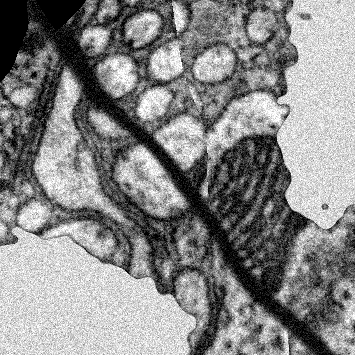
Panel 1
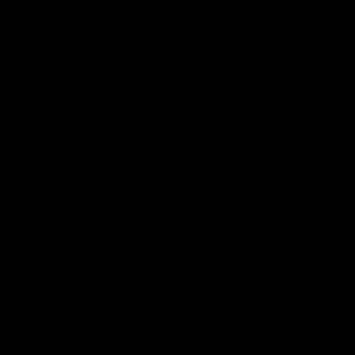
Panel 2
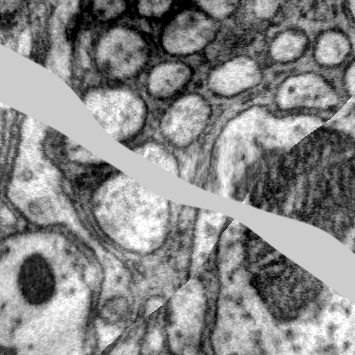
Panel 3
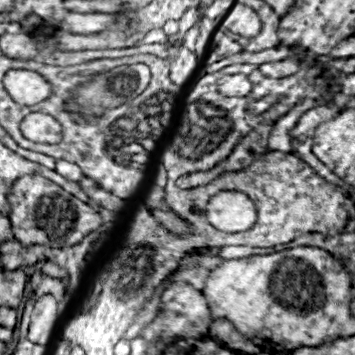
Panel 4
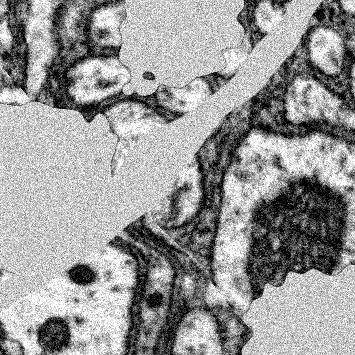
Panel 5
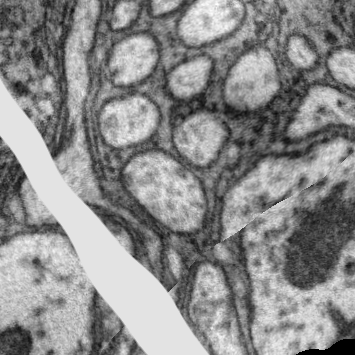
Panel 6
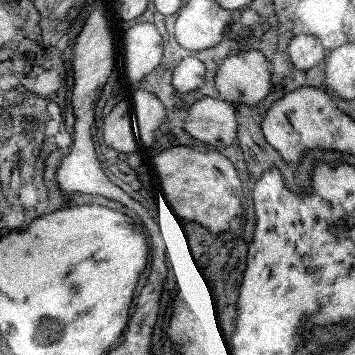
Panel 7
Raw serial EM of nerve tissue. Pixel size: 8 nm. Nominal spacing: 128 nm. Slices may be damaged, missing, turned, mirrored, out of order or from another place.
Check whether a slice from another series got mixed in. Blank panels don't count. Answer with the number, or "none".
4

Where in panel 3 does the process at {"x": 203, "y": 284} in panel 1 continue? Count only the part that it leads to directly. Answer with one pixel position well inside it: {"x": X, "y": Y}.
{"x": 187, "y": 304}

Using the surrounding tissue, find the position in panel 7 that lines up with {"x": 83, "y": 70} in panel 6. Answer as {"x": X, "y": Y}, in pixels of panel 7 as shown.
{"x": 97, "y": 59}

